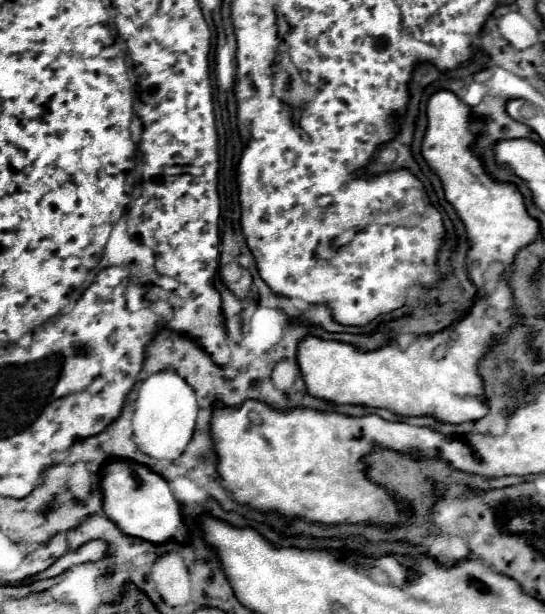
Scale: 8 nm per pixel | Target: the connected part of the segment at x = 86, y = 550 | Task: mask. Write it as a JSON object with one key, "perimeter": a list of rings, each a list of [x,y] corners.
{"perimeter":[[[89,541],[85,545],[81,545],[77,551],[69,551],[65,553],[63,557],[59,557],[49,569],[37,573],[37,579],[31,577],[27,583],[33,583],[33,581],[41,581],[41,579],[51,579],[51,577],[57,577],[61,575],[63,571],[67,571],[69,567],[73,565],[79,565],[79,563],[87,563],[87,561],[99,561],[105,557],[105,549],[107,549],[107,543],[105,541]]]}

